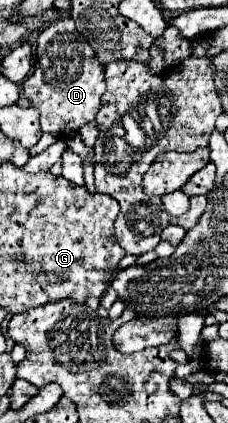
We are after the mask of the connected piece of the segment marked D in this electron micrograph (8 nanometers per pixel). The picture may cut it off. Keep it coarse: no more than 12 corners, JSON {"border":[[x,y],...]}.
{"border":[[71,17],[39,33],[23,95],[41,131],[95,119],[103,65]]}

